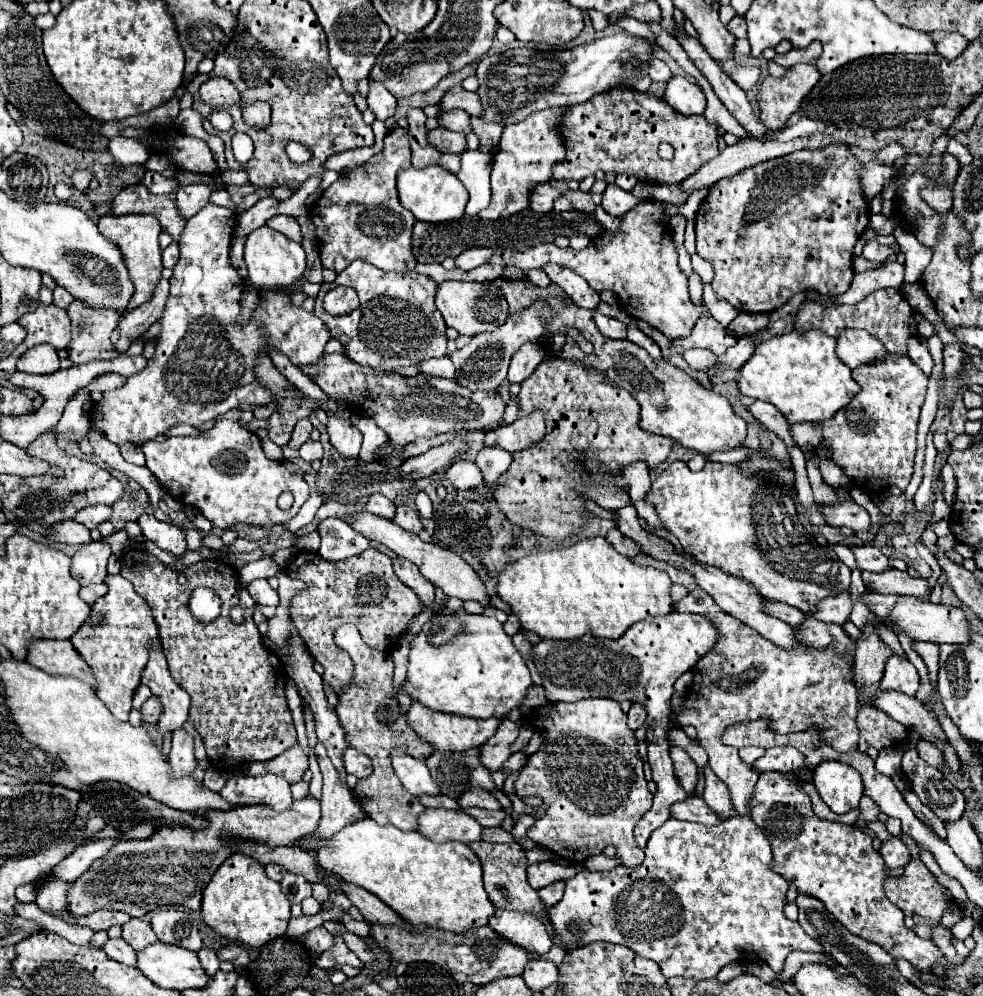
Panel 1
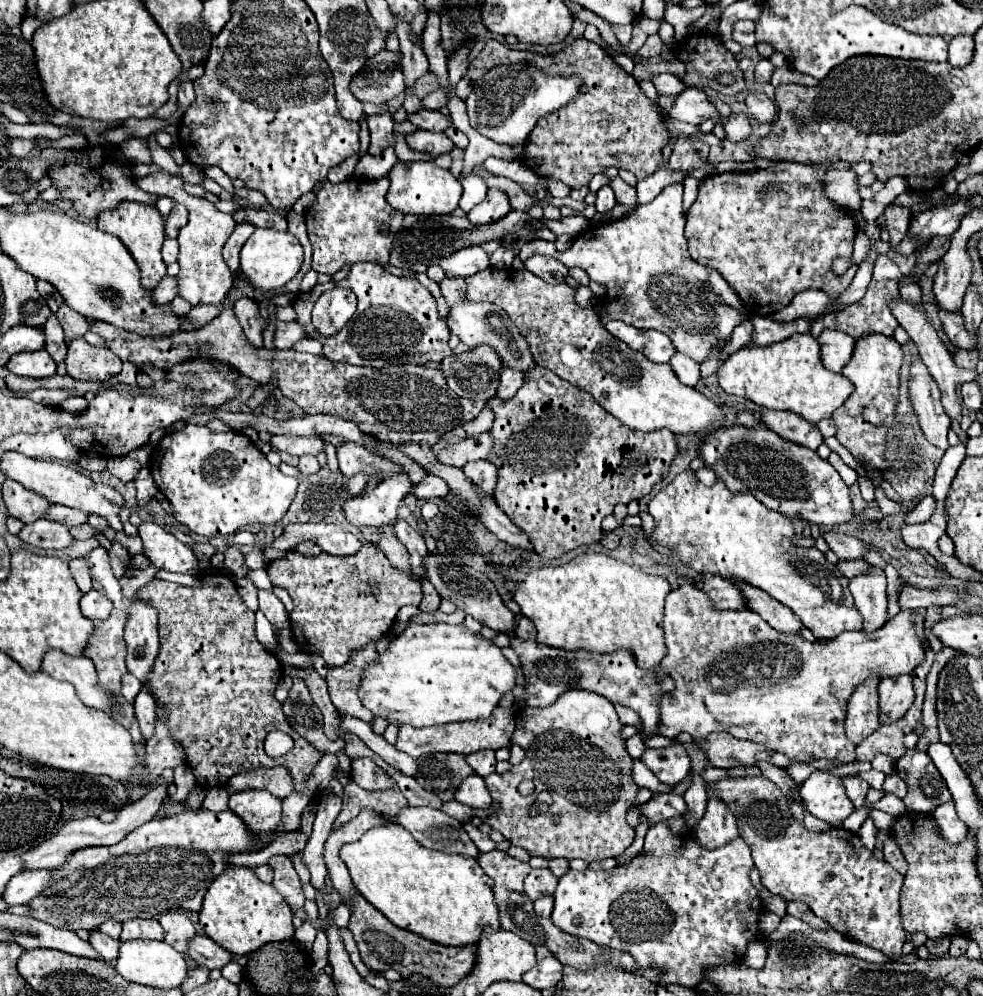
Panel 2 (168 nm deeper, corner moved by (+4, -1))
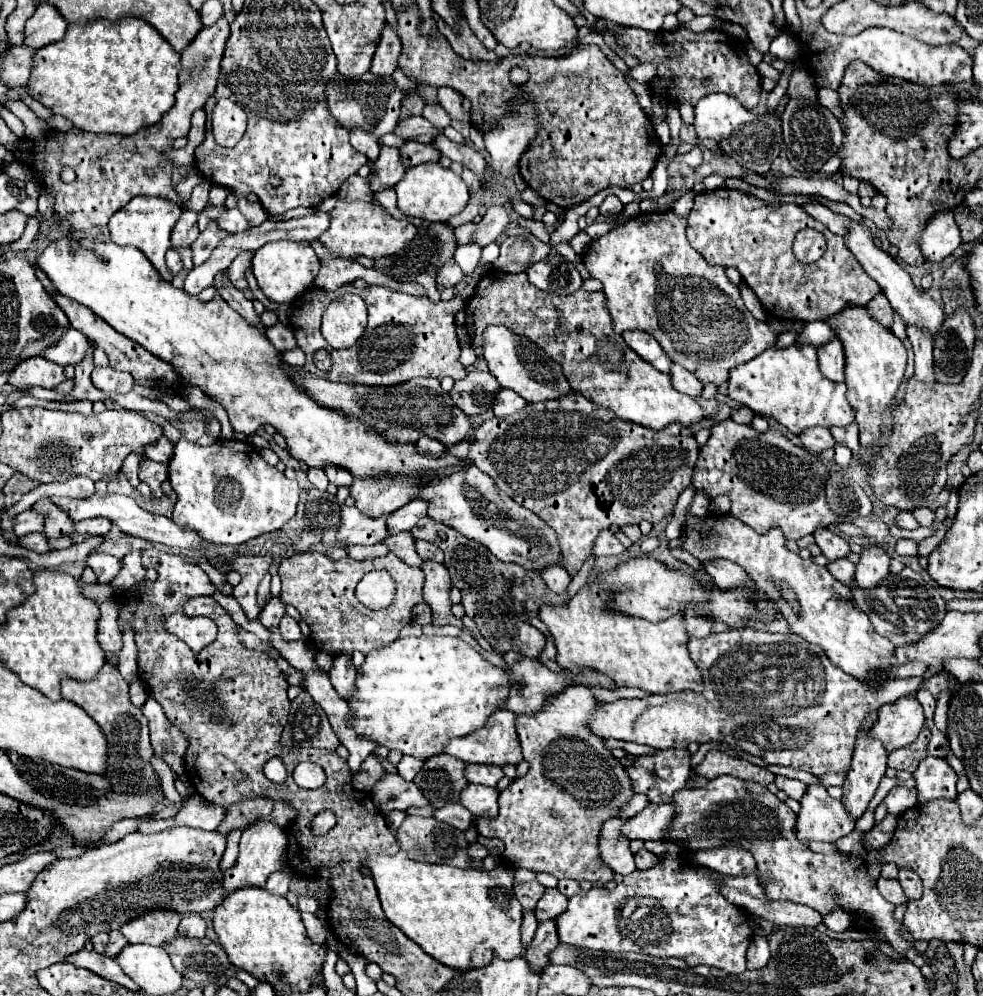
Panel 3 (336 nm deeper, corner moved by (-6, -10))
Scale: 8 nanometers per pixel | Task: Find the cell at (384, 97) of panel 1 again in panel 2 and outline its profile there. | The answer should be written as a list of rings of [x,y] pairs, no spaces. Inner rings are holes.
[[[389,111],[369,115],[367,125],[369,125],[369,131],[371,131],[371,145],[369,145],[371,155],[379,155],[385,147],[393,145],[395,123],[393,123],[393,117],[391,117]]]

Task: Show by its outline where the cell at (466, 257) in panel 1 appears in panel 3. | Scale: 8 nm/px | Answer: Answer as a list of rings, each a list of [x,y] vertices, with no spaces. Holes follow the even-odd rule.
[[[451,260],[451,262],[447,262],[445,266],[441,266],[441,268],[439,268],[437,284],[441,284],[441,286],[453,286],[453,284],[457,284],[461,278],[463,278],[461,268],[457,266],[457,262],[455,262],[455,260]]]

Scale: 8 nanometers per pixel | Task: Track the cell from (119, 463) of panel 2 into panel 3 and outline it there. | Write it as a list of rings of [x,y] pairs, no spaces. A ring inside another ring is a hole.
[[[143,458],[139,464],[139,480],[151,486],[151,492],[156,498],[163,496],[161,484],[168,478],[168,463],[153,462]],[[165,470],[165,472],[163,472]]]

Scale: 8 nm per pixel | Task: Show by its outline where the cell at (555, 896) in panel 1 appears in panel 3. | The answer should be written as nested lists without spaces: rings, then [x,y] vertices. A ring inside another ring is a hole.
[[[553,920],[541,922],[537,926],[537,932],[533,936],[533,942],[529,944],[525,956],[527,956],[527,964],[535,970],[535,972],[543,972],[551,962],[549,962],[549,954],[551,950],[555,950],[555,944],[559,944],[557,938],[557,928]]]

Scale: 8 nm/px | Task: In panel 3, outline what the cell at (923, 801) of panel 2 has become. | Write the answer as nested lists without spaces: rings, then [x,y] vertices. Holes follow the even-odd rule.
[[[927,756],[919,768],[913,772],[913,778],[917,782],[917,802],[929,802],[935,798],[957,798],[957,774],[943,758]]]

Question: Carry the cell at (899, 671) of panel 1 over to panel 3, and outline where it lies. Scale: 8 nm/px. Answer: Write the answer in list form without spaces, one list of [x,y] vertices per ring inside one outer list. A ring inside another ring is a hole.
[[[913,696],[899,698],[893,704],[881,706],[877,724],[871,728],[871,734],[879,738],[887,752],[909,746],[923,730],[923,708]]]

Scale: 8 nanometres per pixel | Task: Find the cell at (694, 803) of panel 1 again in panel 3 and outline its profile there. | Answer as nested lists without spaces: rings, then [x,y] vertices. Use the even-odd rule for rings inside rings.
[[[649,804],[639,814],[623,822],[621,834],[629,840],[663,840],[663,832],[673,820],[673,804]]]

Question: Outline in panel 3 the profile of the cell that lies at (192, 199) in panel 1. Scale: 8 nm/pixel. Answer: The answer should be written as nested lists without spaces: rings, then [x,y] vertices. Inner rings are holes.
[[[187,210],[187,212],[181,214],[181,218],[177,220],[177,226],[173,228],[171,244],[173,244],[173,246],[193,244],[197,236],[199,236],[199,228],[197,228],[197,212]]]

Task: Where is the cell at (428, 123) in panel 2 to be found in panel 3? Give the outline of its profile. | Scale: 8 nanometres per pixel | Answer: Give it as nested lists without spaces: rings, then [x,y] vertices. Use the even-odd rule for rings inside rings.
[[[411,116],[411,118],[405,118],[397,124],[397,128],[393,130],[393,134],[397,134],[399,138],[403,140],[413,140],[417,136],[423,136],[423,134],[431,134],[431,136],[437,136],[439,130],[435,130],[425,118],[417,118],[417,116]]]

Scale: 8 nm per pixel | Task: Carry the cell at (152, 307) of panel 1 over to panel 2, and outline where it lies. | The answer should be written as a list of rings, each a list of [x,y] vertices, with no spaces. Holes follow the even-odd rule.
[[[163,277],[159,285],[153,289],[153,303],[155,305],[167,305],[177,295],[177,279],[175,277]]]

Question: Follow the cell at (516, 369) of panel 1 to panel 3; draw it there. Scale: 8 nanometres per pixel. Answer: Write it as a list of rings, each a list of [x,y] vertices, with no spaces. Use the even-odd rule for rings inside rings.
[[[501,388],[499,394],[495,396],[493,412],[495,412],[495,416],[505,418],[505,416],[511,416],[511,414],[519,412],[525,404],[527,404],[527,402],[525,402],[519,394],[515,394],[513,390],[503,390],[503,388]]]

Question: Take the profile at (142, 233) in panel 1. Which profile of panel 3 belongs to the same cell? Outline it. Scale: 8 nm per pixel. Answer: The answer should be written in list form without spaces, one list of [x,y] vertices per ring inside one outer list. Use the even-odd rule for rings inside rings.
[[[135,196],[131,202],[127,202],[127,206],[123,206],[123,210],[115,212],[115,216],[109,220],[111,240],[115,244],[131,244],[131,246],[139,248],[151,260],[151,264],[157,268],[161,278],[169,282],[173,278],[173,274],[165,266],[165,252],[171,246],[169,236],[171,236],[175,222],[179,220],[179,216],[181,216],[181,206],[175,202],[167,202],[165,198]]]

